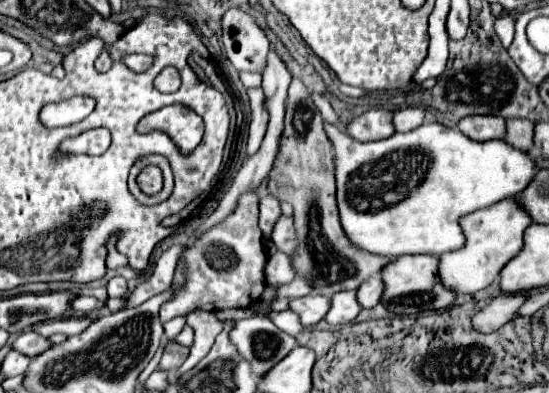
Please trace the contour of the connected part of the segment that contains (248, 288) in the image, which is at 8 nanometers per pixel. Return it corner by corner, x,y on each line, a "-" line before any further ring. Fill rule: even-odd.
245,193
239,197
237,209
223,223
207,231
195,245
185,249
183,259
187,263
187,283
177,291
175,299
165,303
159,311
161,323
177,315
189,315
197,309
201,311
223,311
237,307
251,307
261,299
265,291
265,265
267,253
263,253
259,221
259,197
255,193

